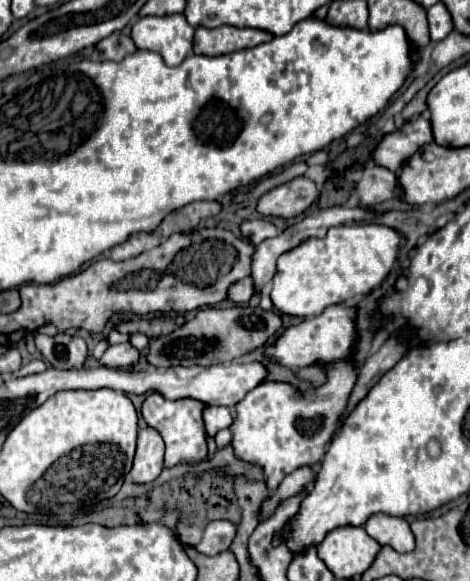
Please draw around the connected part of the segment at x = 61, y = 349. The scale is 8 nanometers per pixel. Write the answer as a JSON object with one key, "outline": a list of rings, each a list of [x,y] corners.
{"outline":[[[58,333],[56,337],[34,335],[34,343],[54,369],[82,369],[88,359],[88,345],[82,337]]]}

